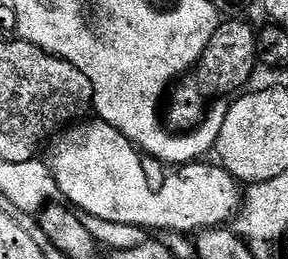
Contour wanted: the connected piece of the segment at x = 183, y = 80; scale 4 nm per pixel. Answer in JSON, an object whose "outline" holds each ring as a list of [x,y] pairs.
{"outline":[[[243,17],[224,18],[216,26],[198,63],[186,75],[180,75],[170,88],[165,99],[166,126],[175,133],[194,131],[207,118],[208,110],[218,100],[215,99],[218,95],[234,96],[248,86],[246,83],[250,81],[258,63],[256,28],[251,28]]]}

